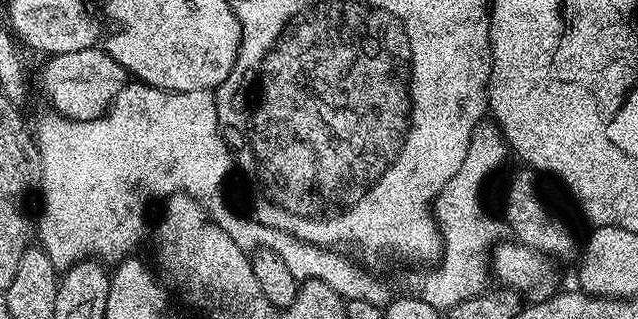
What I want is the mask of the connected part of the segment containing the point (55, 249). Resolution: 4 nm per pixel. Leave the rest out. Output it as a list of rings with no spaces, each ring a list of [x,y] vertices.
[[[138,80],[128,81],[121,93],[111,102],[111,106],[100,118],[90,118],[80,122],[74,118],[68,118],[59,112],[47,112],[47,115],[39,122],[39,134],[37,130],[37,145],[39,148],[39,186],[43,190],[43,215],[37,218],[37,242],[43,247],[43,251],[53,260],[56,271],[68,270],[73,264],[88,260],[98,260],[104,264],[118,264],[124,258],[136,253],[135,245],[143,238],[143,229],[147,226],[147,209],[154,202],[162,203],[174,194],[189,194],[198,198],[204,204],[210,204],[213,196],[221,193],[223,181],[227,173],[233,170],[233,155],[223,140],[219,128],[219,117],[215,107],[215,95],[209,90],[197,92],[181,92],[169,94],[165,90],[158,90],[147,86]]]

